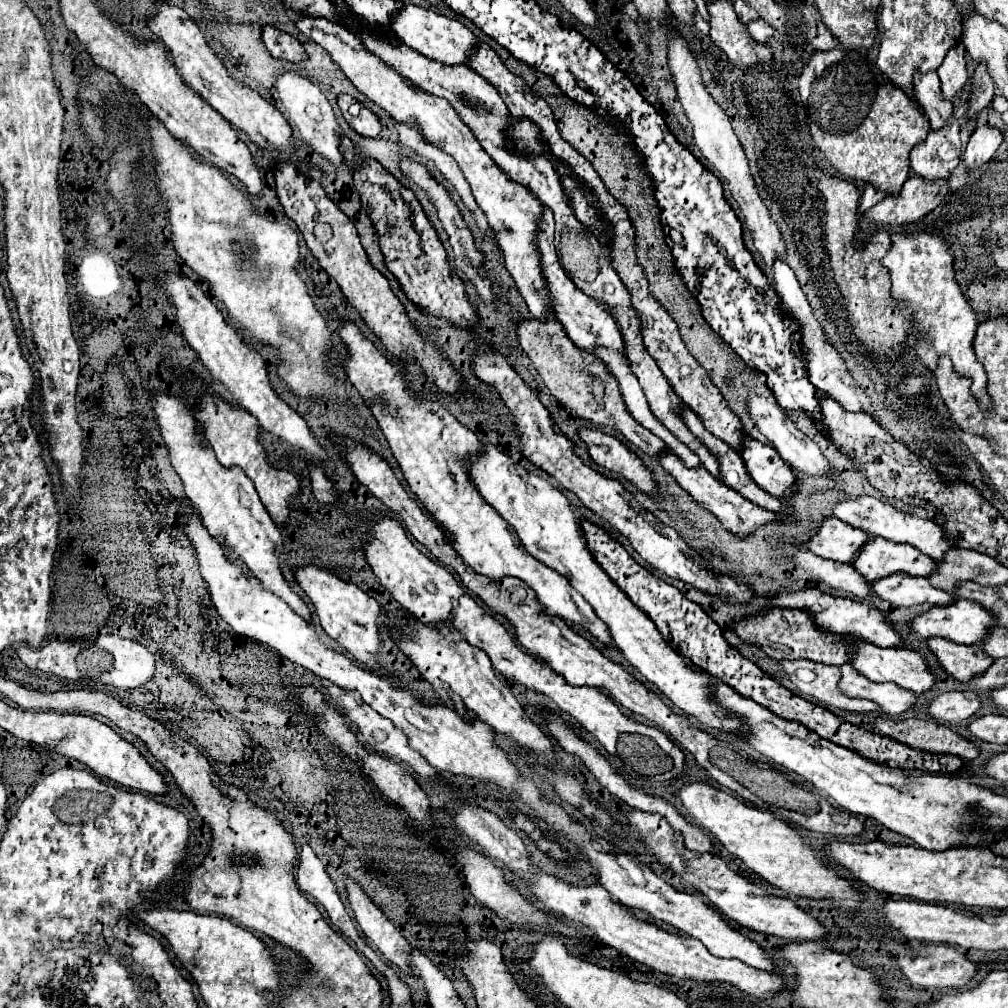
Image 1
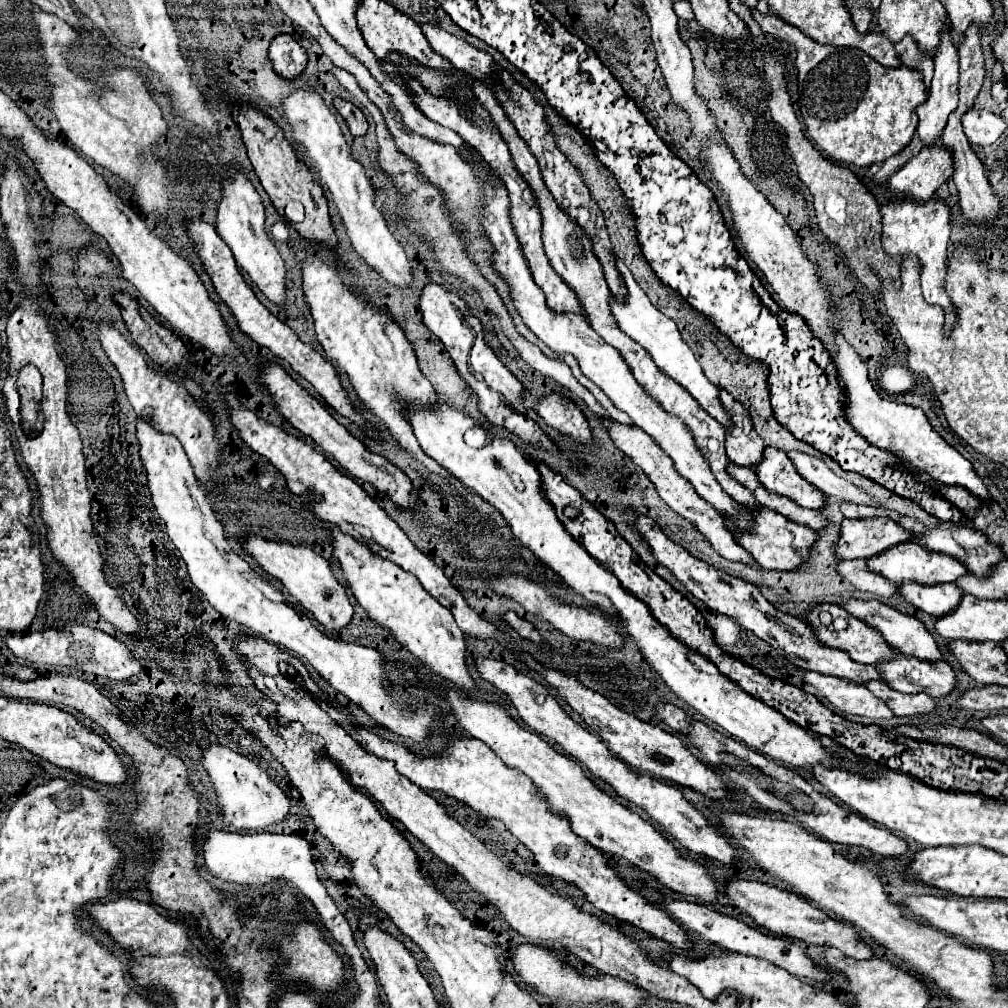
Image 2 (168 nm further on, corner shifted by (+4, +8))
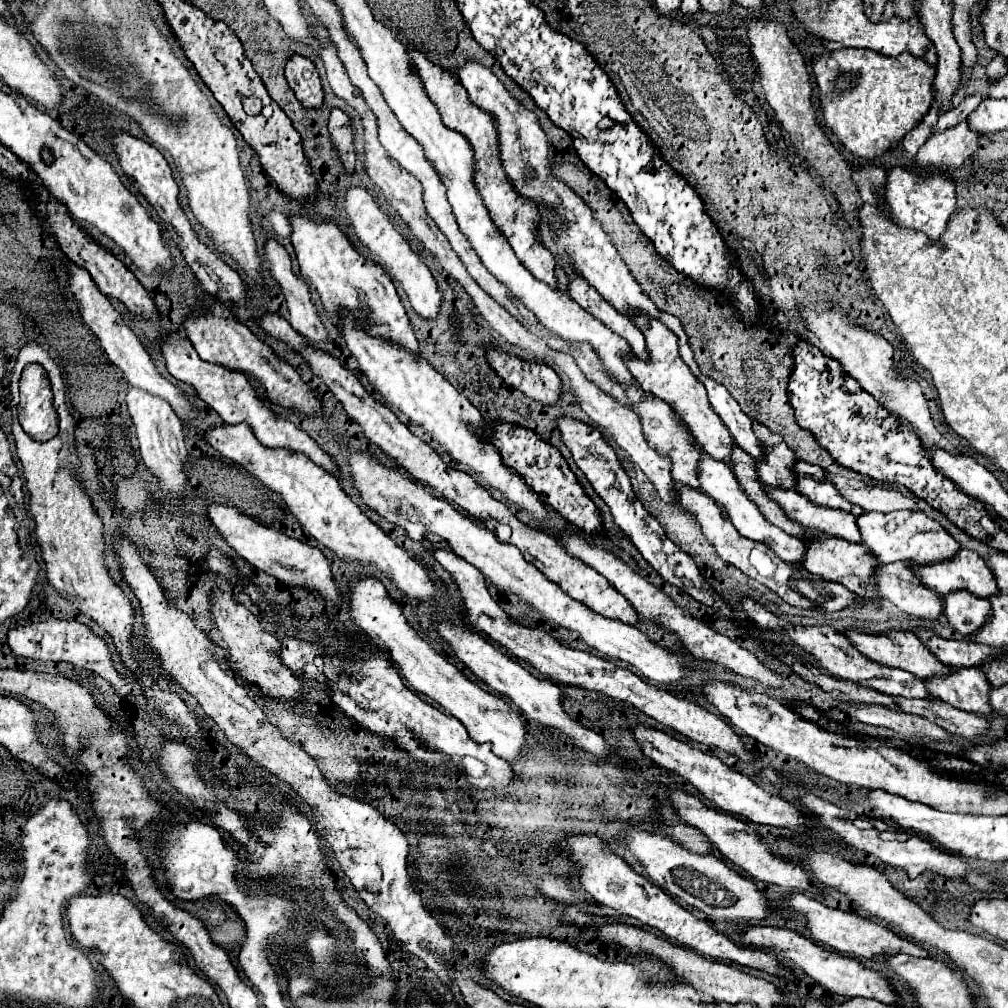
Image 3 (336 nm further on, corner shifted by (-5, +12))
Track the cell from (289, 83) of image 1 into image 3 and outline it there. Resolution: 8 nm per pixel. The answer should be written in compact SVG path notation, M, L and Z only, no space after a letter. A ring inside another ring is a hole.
M350 188L346 194L346 212L352 220L356 236L364 242L364 246L370 250L372 256L380 258L376 262L382 264L382 268L390 274L390 278L402 284L414 312L424 320L434 320L440 314L440 304L442 304L442 294L438 292L436 280L430 274L428 266L412 252L410 244L402 238L402 234L392 226L388 216L376 206L372 196L364 188Z

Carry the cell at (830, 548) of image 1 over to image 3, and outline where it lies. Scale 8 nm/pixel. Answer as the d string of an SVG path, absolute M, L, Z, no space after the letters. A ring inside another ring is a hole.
M902 510L902 512L864 512L858 518L858 528L862 534L862 544L870 548L870 552L884 564L890 562L914 562L920 566L928 566L934 562L946 562L956 556L960 544L942 528L940 522L928 518L920 510Z

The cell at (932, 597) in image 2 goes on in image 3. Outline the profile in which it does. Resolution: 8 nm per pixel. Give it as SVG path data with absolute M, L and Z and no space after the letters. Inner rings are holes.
M958 590L944 596L944 614L956 632L972 636L990 620L990 602Z

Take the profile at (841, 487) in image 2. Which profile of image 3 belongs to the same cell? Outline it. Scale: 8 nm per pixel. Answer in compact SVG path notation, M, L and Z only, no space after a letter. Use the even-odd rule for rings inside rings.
M828 472L828 480L840 490L840 494L848 502L862 506L866 512L874 510L874 512L888 514L892 510L916 510L916 502L912 498L906 498L904 494L900 494L896 490L868 486L862 480L844 478L844 476L830 474L830 472Z

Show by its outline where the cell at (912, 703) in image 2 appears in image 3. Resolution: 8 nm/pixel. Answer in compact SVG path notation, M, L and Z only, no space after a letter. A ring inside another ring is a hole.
M896 698L896 704L900 706L900 710L924 716L930 722L938 724L940 728L944 728L956 736L962 736L962 738L974 738L978 734L986 734L990 728L986 716L958 710L958 708L938 700L938 698L934 698L934 700Z

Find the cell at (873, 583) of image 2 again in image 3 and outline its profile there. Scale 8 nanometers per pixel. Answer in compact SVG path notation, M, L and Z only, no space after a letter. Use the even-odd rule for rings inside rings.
M906 562L882 564L871 585L906 614L930 622L944 616L942 596L928 590Z

